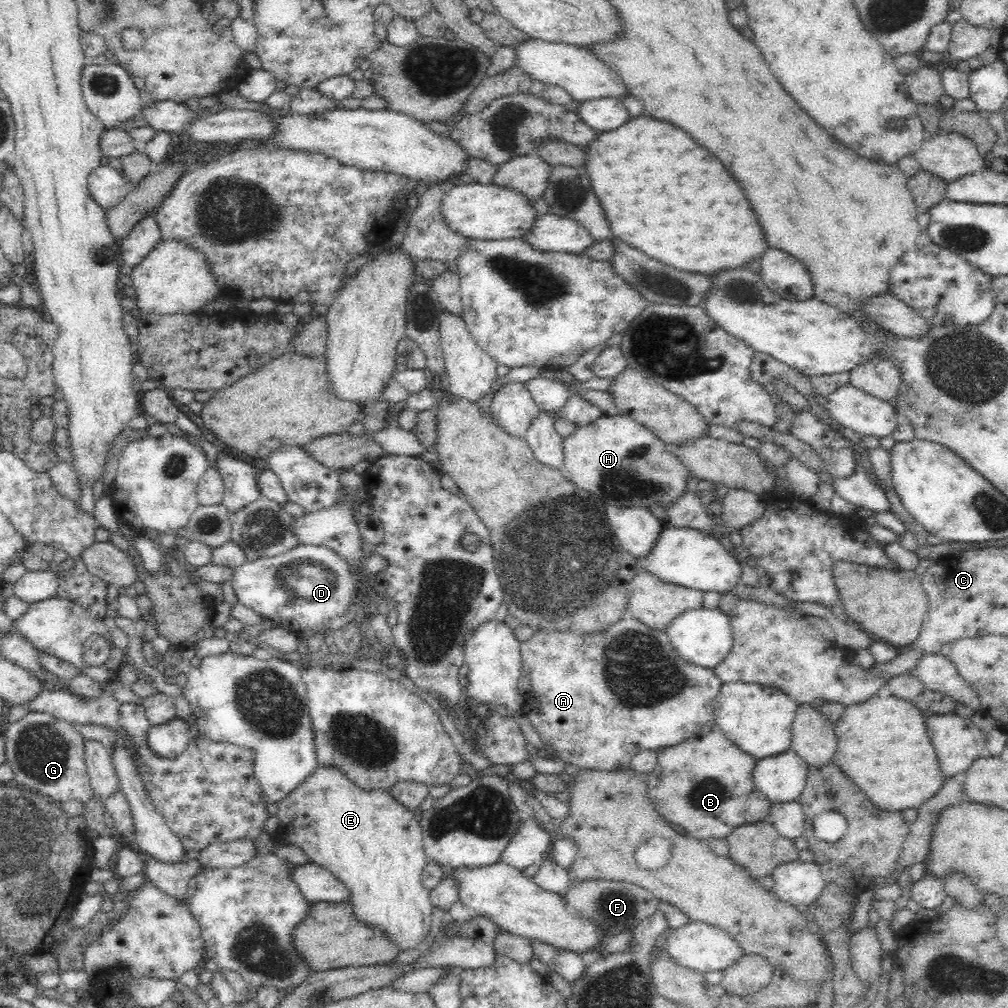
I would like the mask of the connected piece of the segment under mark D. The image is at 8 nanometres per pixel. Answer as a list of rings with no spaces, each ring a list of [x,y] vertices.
[[[302,544],[278,556],[246,561],[230,578],[238,603],[296,636],[320,633],[330,619],[346,616],[355,602],[356,584],[349,564],[337,552]]]

